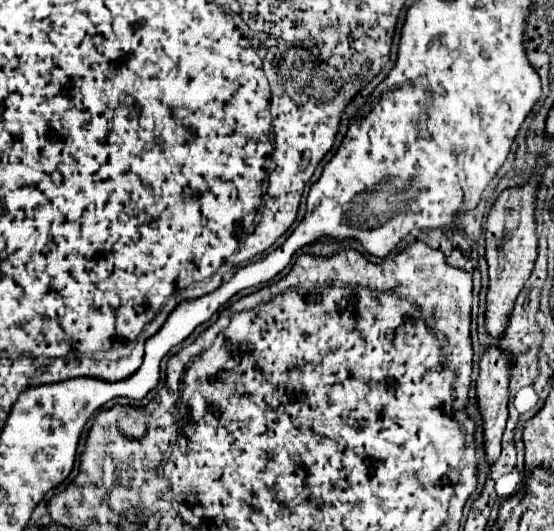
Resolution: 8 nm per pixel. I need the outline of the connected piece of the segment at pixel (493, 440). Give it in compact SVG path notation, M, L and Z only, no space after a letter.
M487 348L485 356L479 362L481 374L477 378L477 408L483 418L483 448L487 452L487 464L497 462L501 454L501 436L507 422L507 400L509 400L509 356L503 354L499 348Z

